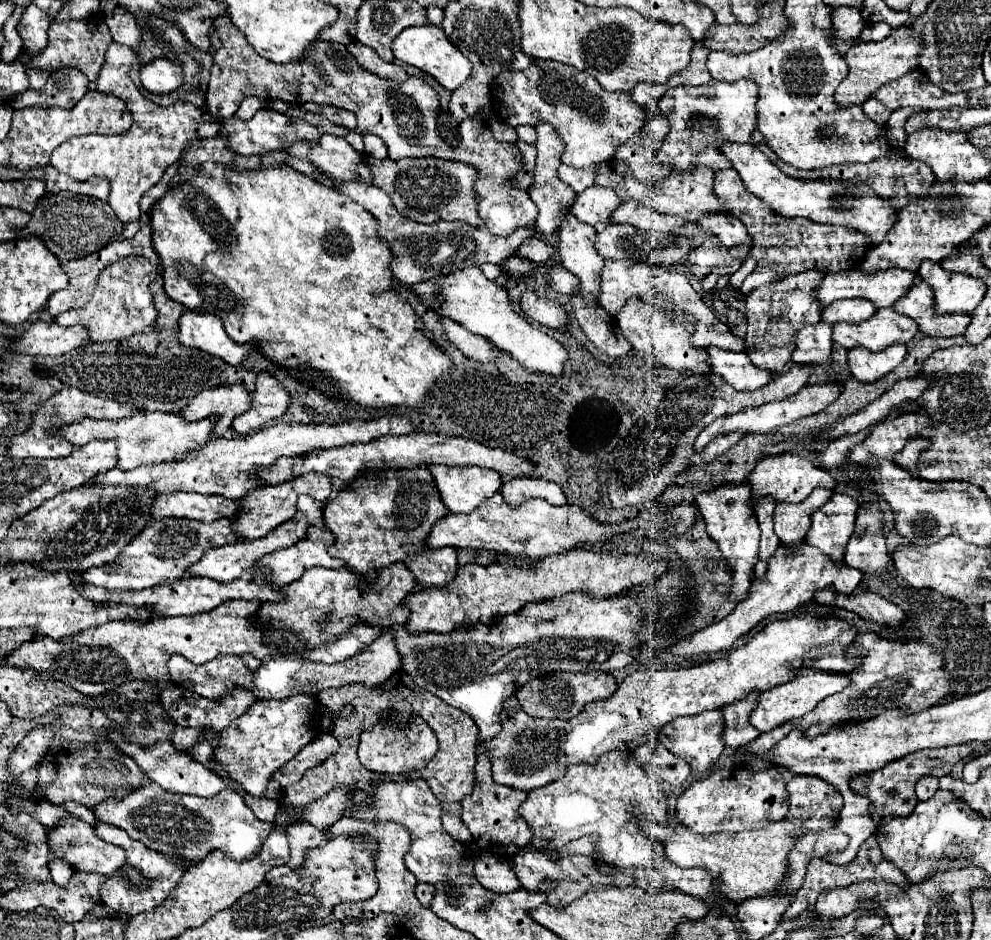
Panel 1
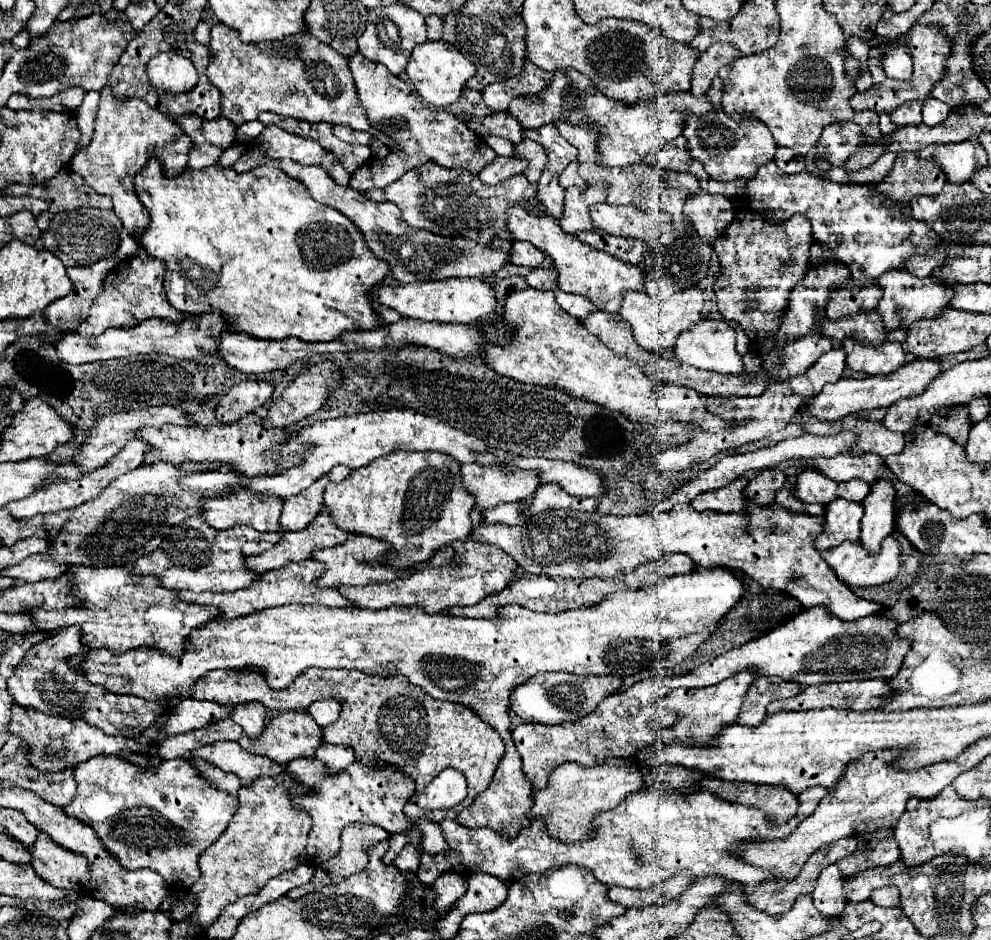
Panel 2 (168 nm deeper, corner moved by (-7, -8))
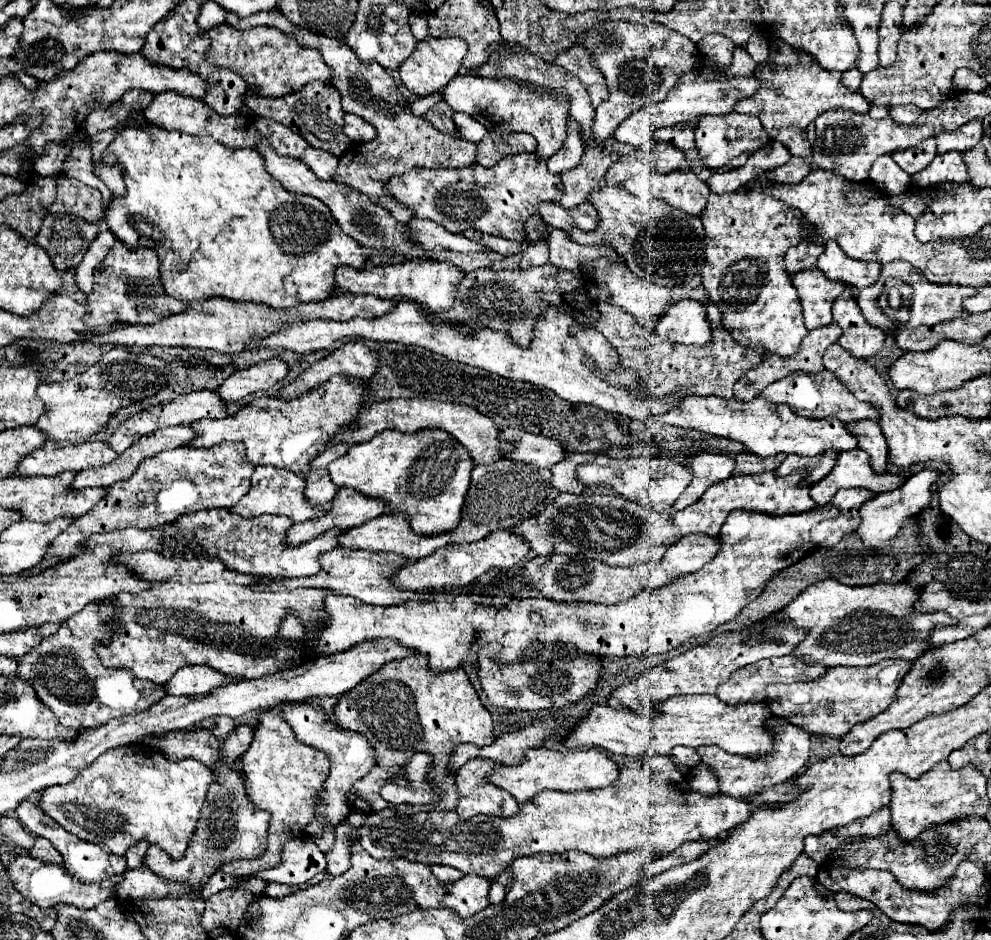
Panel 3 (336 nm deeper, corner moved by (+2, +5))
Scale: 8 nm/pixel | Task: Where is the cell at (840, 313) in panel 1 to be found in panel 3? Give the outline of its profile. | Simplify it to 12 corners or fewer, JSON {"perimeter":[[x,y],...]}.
{"perimeter":[[828,240],[818,268],[858,290],[878,280],[880,264],[848,258]]}

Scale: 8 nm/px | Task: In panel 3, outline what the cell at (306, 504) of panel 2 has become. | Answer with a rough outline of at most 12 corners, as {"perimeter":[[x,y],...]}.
{"perimeter":[[348,444],[326,448],[306,476],[310,504],[328,504],[336,484],[328,464],[348,452]]}

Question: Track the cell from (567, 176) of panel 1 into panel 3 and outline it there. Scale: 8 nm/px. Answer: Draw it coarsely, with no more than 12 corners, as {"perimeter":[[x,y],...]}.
{"perimeter":[[568,120],[562,148],[548,160],[552,174],[580,164],[584,142],[580,126]]}

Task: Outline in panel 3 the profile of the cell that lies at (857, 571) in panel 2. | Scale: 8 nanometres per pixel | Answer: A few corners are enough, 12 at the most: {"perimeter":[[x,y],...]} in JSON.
{"perimeter":[[940,470],[910,476],[860,508],[856,534],[884,548],[930,506]]}

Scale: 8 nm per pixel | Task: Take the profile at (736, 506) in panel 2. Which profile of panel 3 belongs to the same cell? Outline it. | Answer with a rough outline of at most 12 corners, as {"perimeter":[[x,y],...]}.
{"perimeter":[[712,450],[686,454],[692,482],[674,502],[692,506],[710,484],[730,478],[734,458]]}

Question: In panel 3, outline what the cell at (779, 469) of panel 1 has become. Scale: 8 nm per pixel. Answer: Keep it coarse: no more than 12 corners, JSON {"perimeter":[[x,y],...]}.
{"perimeter":[[860,448],[840,452],[834,470],[810,488],[816,504],[842,488],[890,492],[904,484],[892,472],[872,472]]}

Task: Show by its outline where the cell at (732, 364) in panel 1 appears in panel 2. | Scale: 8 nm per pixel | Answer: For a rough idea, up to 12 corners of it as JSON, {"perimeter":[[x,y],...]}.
{"perimeter":[[703,319],[681,333],[675,357],[721,375],[745,373],[735,331]]}

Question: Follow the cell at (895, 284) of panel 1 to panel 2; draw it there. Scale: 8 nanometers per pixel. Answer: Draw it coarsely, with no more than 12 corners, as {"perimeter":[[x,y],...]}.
{"perimeter":[[891,270],[878,282],[889,331],[937,317],[951,287]]}

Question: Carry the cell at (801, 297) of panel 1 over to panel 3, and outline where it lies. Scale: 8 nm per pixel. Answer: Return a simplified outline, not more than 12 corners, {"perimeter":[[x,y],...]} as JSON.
{"perimeter":[[802,242],[786,252],[786,272],[814,266],[814,244]]}

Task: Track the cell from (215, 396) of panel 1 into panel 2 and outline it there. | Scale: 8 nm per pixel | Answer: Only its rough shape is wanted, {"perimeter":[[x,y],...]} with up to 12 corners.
{"perimeter":[[243,381],[221,397],[215,419],[233,423],[257,413],[273,385]]}

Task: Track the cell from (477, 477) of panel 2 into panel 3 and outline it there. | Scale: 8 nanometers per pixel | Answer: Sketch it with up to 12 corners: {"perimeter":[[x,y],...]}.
{"perimeter":[[526,432],[510,460],[550,468],[566,458],[564,446]]}

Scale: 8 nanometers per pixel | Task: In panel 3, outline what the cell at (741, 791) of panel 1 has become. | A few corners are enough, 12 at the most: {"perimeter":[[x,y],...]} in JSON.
{"perimeter":[[772,720],[776,752],[748,760],[698,748],[736,798],[788,782],[810,758],[810,734]]}

